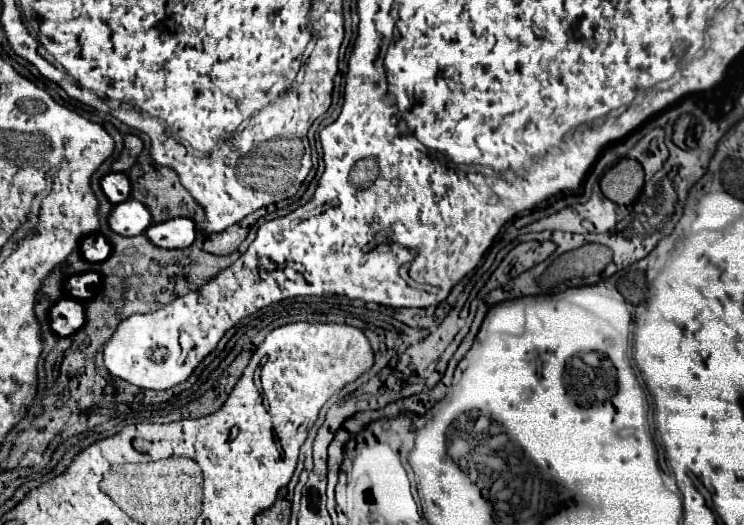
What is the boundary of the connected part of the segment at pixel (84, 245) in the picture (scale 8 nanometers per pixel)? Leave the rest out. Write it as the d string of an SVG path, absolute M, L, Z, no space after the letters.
M92 233L92 235L84 237L80 241L78 249L80 249L84 261L88 261L88 263L100 263L110 255L110 245L108 245L106 237L100 233Z

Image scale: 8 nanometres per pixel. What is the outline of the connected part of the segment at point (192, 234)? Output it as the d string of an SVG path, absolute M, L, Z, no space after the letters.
M170 219L162 223L154 223L146 229L146 237L152 245L162 249L182 249L190 247L196 239L196 227L192 219Z

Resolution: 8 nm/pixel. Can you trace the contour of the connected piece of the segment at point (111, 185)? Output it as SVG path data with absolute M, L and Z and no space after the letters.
M108 173L104 179L102 179L102 191L106 195L106 199L116 205L116 203L122 203L124 199L128 199L130 195L130 181L124 173Z

